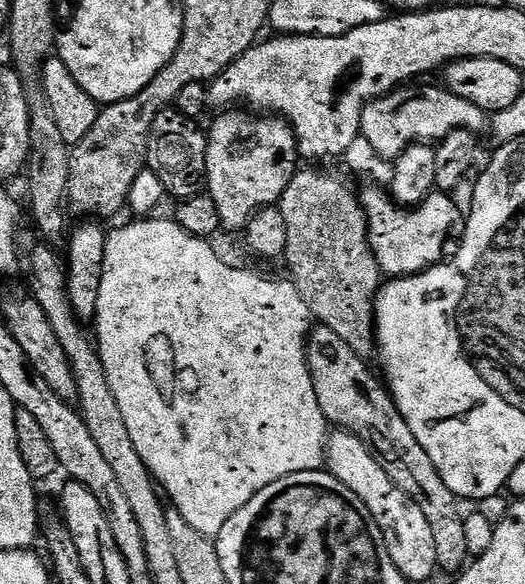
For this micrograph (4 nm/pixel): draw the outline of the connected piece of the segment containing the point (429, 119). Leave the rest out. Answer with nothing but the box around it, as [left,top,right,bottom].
[360,86,488,162]

